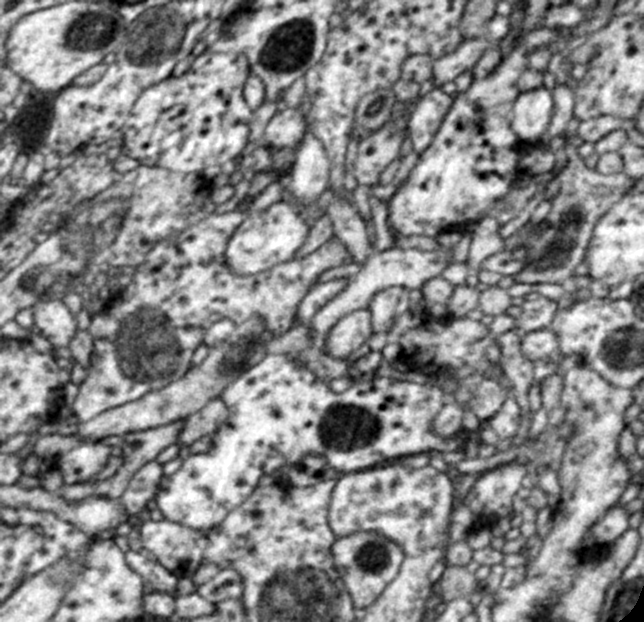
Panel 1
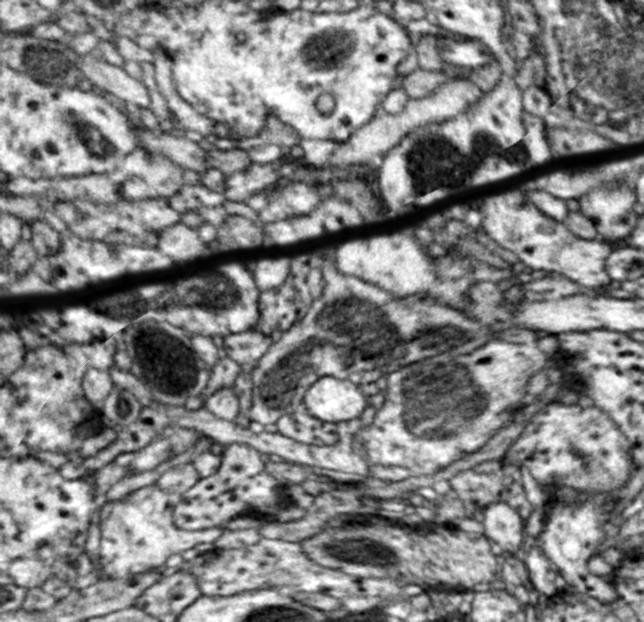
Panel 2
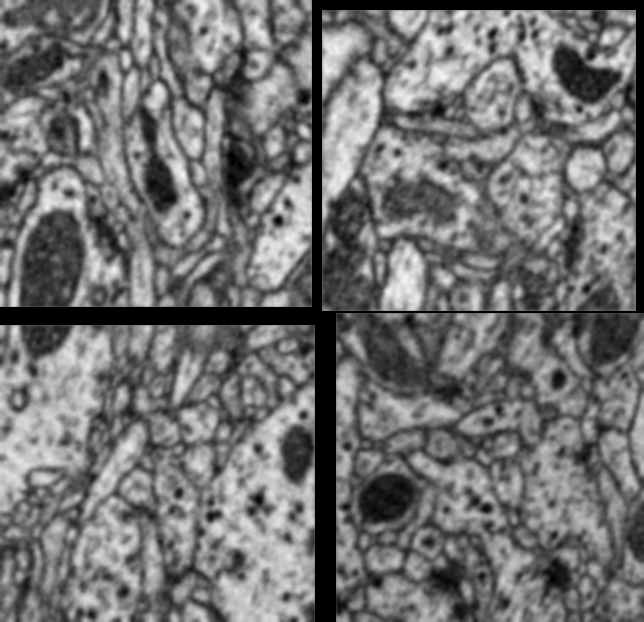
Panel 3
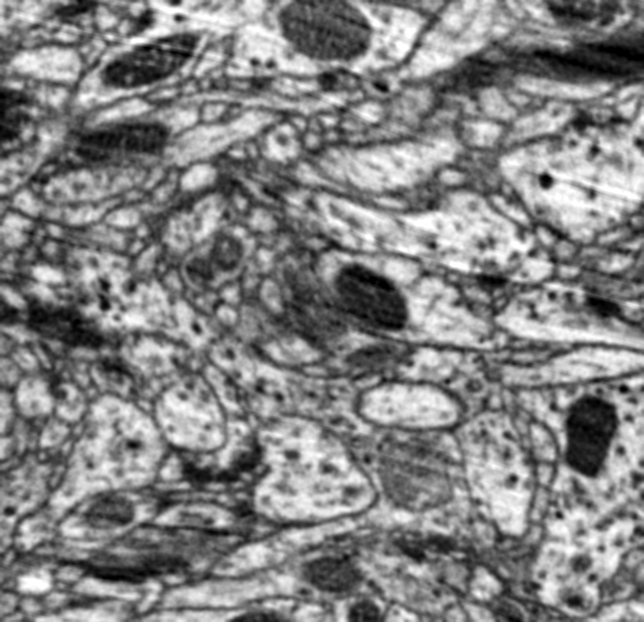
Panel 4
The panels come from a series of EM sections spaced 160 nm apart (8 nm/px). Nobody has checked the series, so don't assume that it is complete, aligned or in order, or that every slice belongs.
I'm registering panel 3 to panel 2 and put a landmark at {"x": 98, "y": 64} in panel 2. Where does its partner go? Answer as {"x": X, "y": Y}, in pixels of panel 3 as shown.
{"x": 51, "y": 523}

